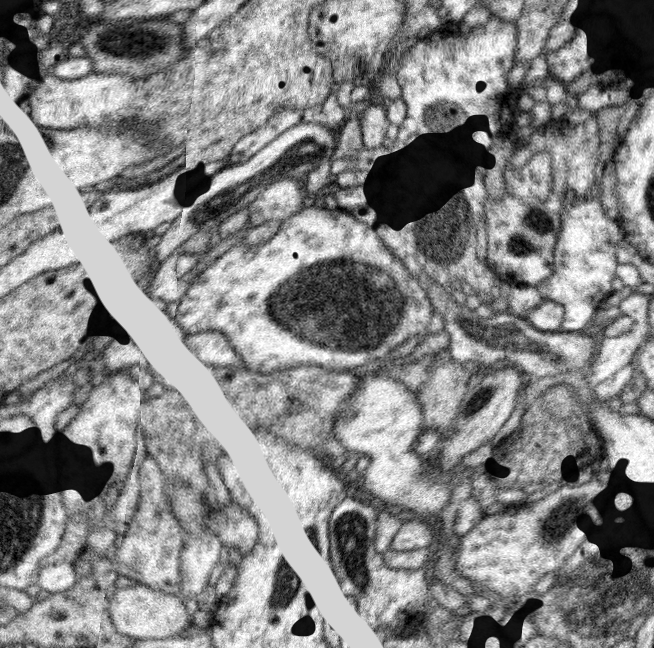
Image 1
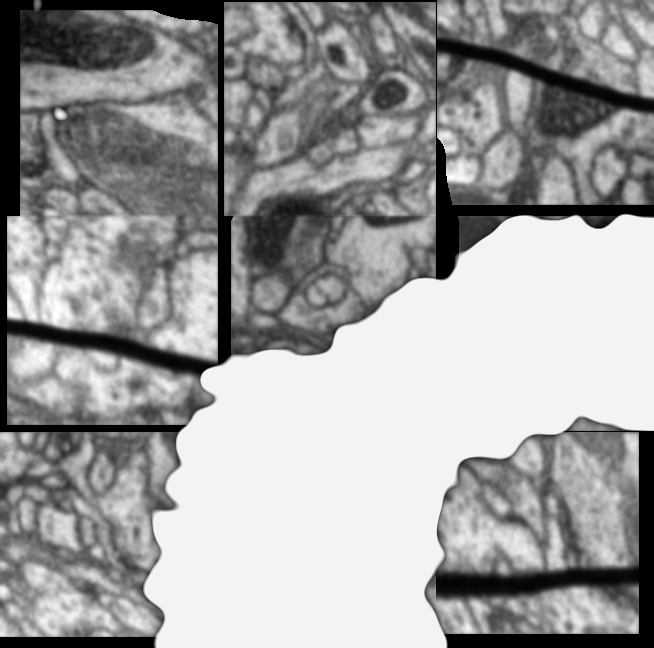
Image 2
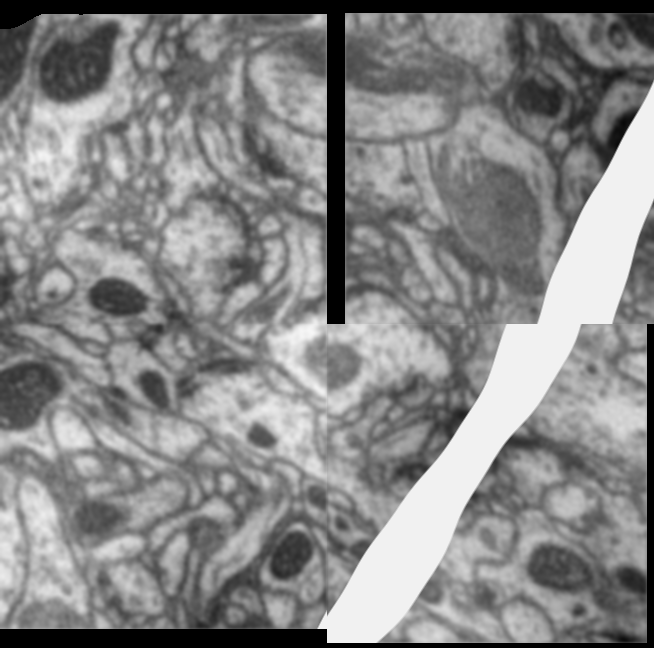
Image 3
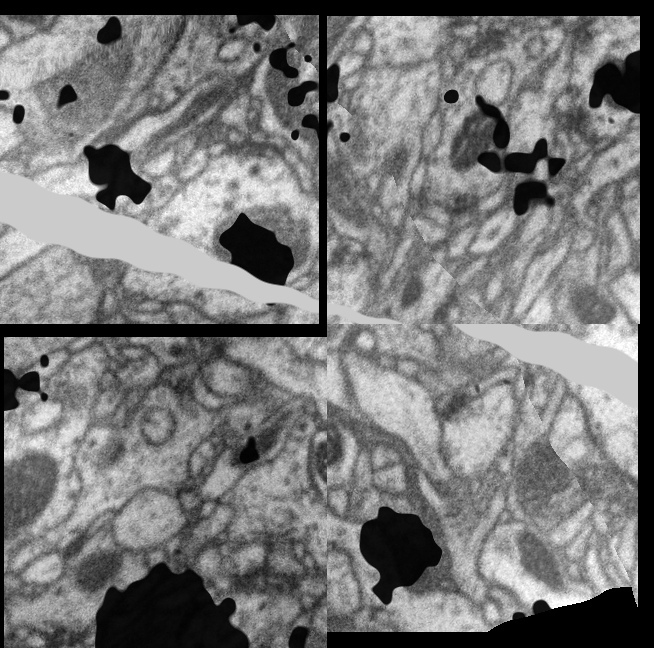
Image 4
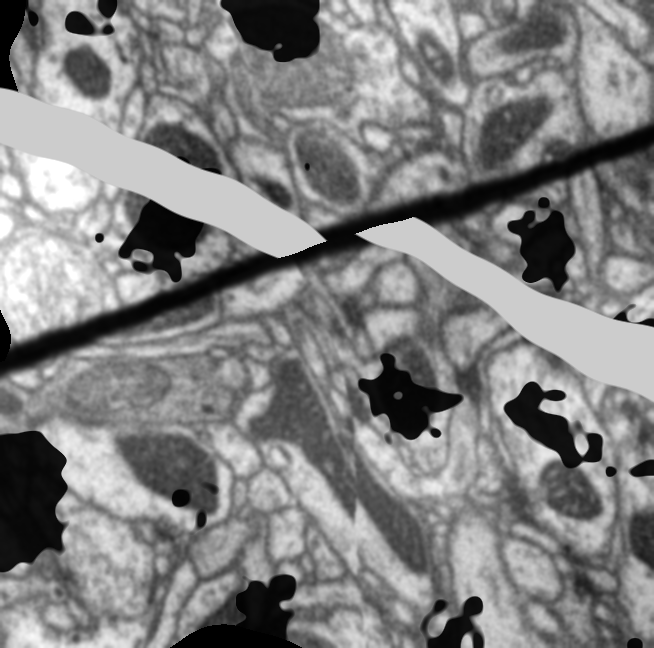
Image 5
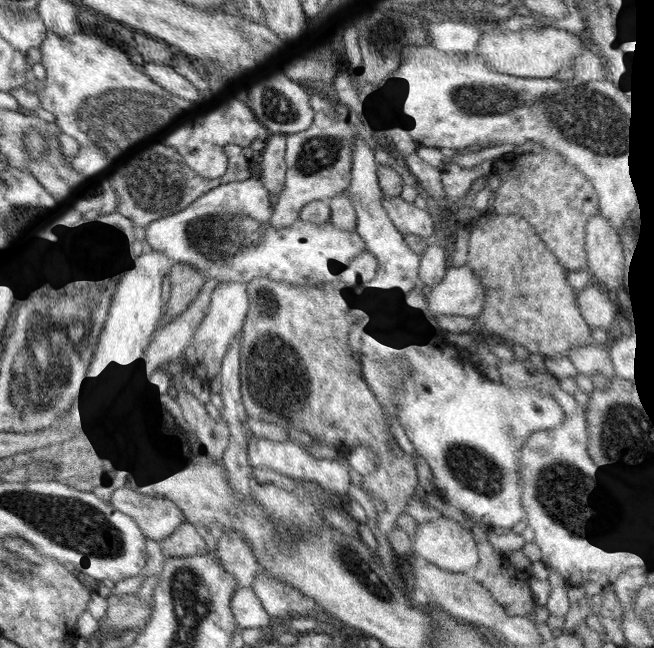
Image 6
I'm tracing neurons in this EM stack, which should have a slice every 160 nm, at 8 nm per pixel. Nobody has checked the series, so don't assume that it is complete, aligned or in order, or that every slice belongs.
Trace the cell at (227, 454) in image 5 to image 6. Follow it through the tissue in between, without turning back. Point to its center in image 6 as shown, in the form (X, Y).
(155, 516)

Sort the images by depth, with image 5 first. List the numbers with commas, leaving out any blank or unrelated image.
5, 6, 1, 4, 3, 2

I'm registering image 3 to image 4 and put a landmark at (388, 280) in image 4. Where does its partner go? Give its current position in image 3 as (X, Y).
(192, 395)

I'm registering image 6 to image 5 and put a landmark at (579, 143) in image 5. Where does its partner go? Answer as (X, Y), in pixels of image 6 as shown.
(405, 144)

